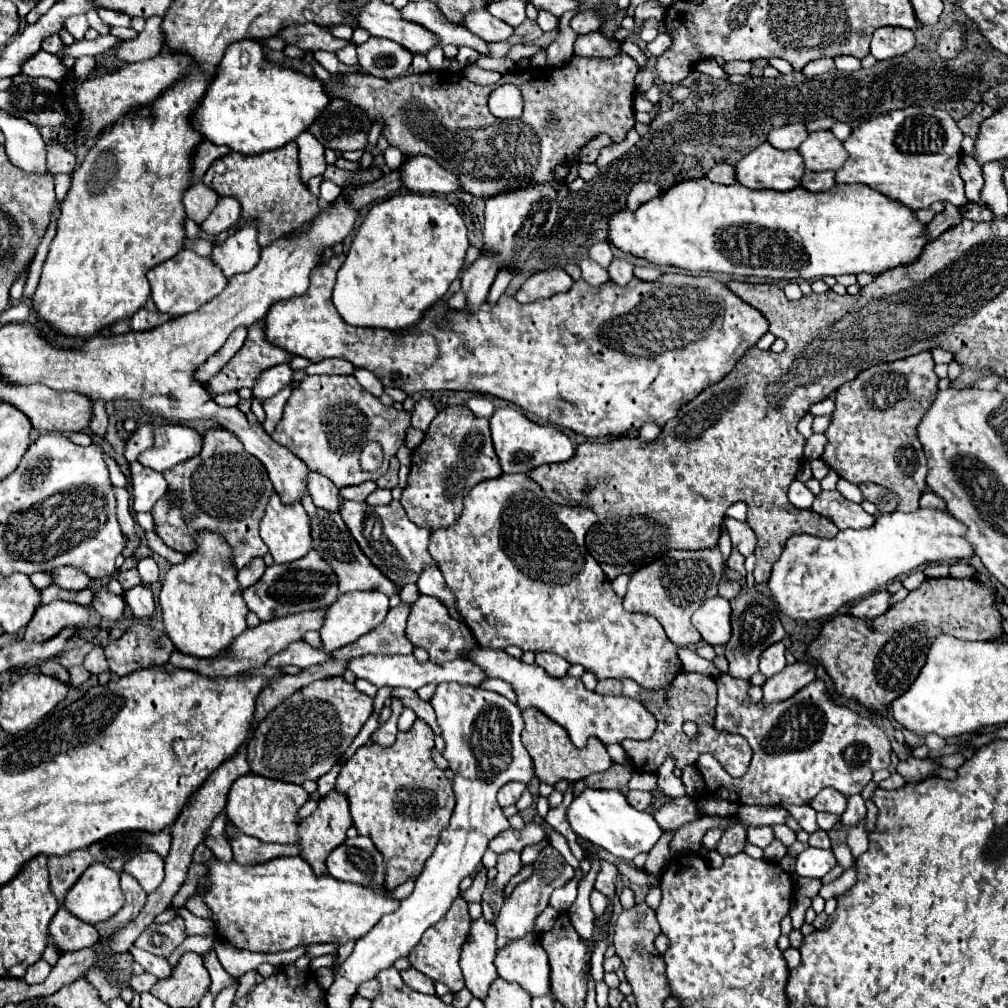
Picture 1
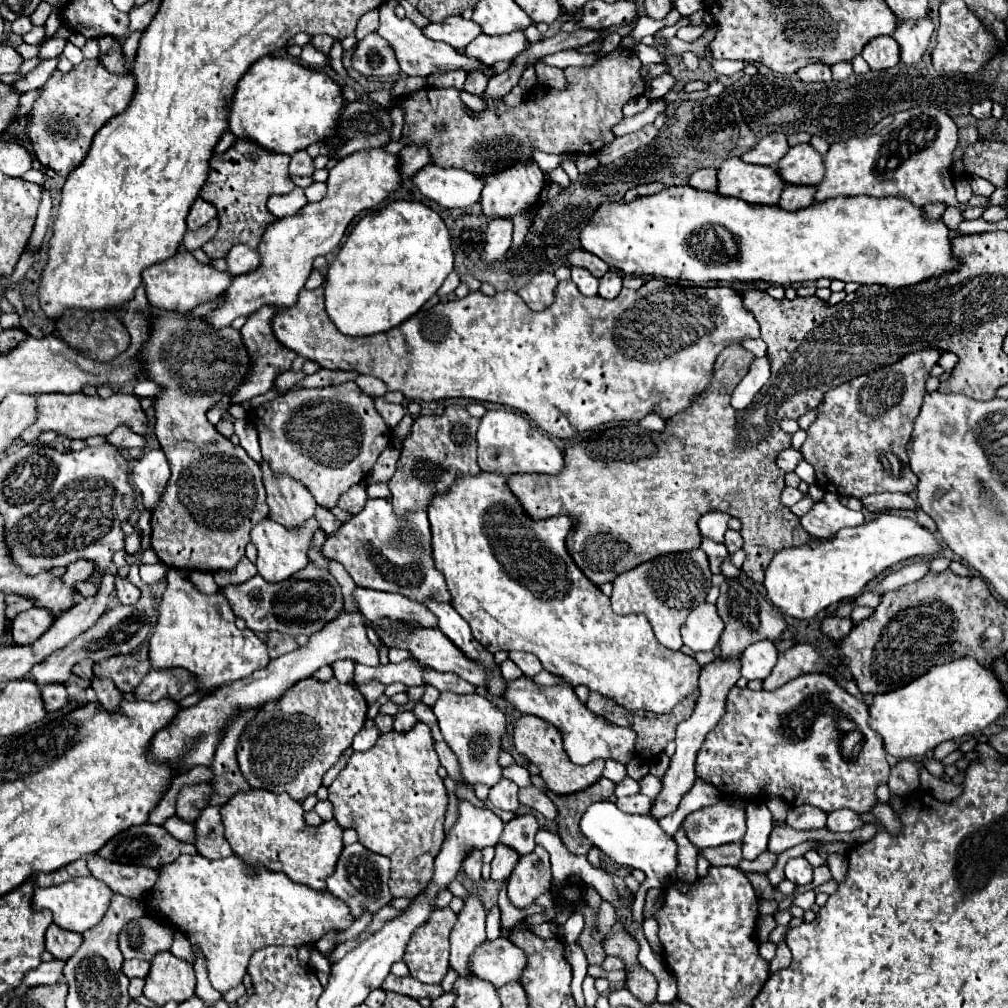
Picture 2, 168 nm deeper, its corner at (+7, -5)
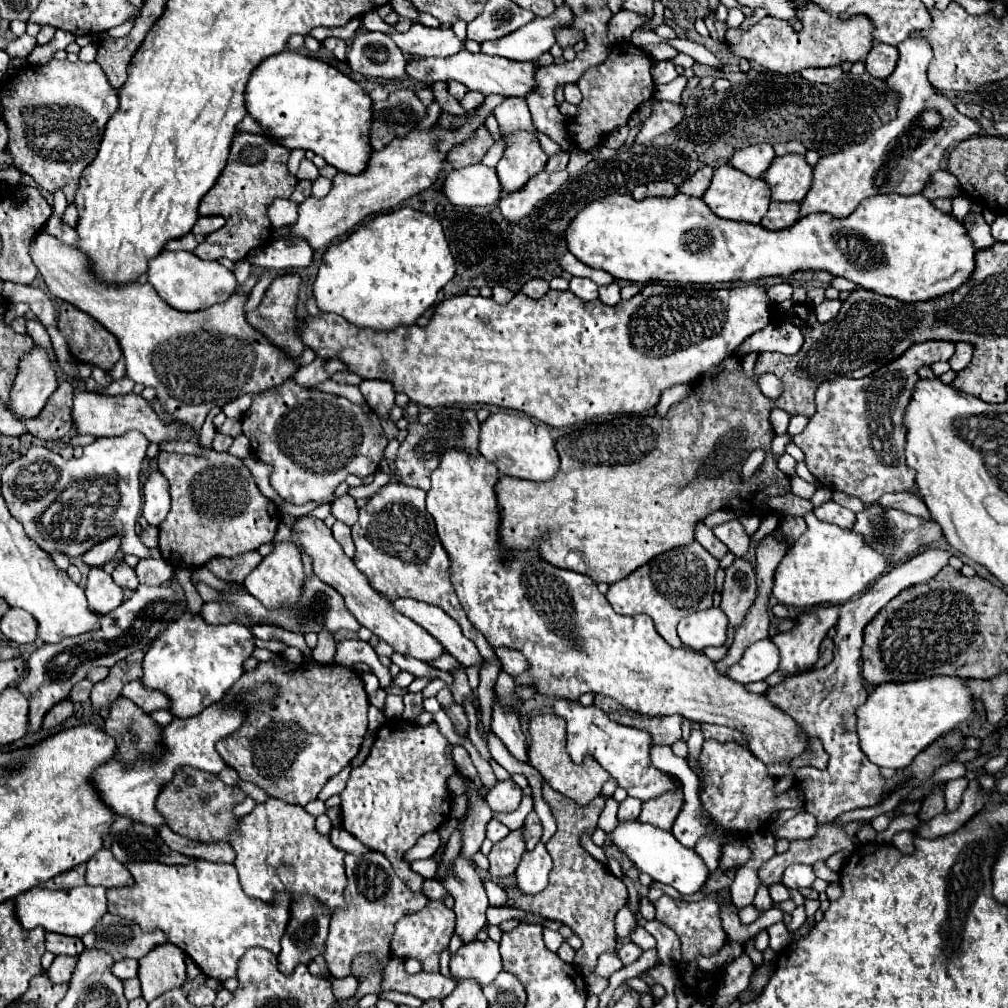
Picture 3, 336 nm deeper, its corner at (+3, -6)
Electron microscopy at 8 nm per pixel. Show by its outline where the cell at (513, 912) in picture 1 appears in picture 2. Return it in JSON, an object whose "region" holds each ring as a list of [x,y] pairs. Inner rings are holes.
{"region":[[[536,846],[530,854],[520,856],[516,868],[508,878],[508,898],[514,906],[524,908],[552,888],[550,858],[542,846]]]}

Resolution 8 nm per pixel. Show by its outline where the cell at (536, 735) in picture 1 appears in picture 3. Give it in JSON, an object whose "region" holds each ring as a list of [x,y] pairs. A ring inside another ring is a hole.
{"region":[[[536,715],[528,723],[530,733],[530,747],[528,747],[528,763],[550,783],[550,787],[568,799],[576,801],[578,805],[590,803],[590,799],[598,797],[602,785],[610,779],[610,773],[598,765],[594,759],[586,757],[582,765],[572,763],[570,755],[566,753],[566,721],[558,715]]]}

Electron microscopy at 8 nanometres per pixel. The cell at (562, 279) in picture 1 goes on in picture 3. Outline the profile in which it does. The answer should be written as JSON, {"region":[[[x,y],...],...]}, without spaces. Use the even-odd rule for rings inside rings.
{"region":[[[532,279],[530,283],[526,283],[526,285],[522,287],[522,291],[524,291],[530,299],[540,299],[542,295],[548,293],[548,289],[550,289],[550,285],[548,285],[546,279]]]}

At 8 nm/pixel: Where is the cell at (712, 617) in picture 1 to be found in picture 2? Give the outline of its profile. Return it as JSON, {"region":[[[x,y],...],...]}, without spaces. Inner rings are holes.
{"region":[[[704,602],[688,614],[680,634],[684,646],[688,646],[692,652],[700,652],[700,650],[714,650],[722,630],[724,622],[718,616],[716,606]]]}

